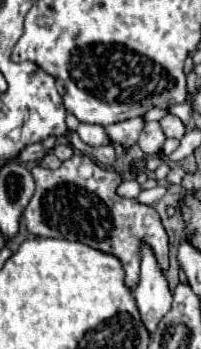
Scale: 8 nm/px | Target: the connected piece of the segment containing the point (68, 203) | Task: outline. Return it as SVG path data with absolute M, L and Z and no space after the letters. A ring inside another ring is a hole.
M76 151L72 159L64 161L60 169L50 171L40 165L32 169L36 191L24 209L24 223L30 233L38 237L56 237L80 241L104 253L116 255L126 271L126 285L130 289L138 283L140 271L140 243L152 247L160 267L168 269L168 237L158 213L138 199L124 199L116 193L122 183L120 173L98 167L88 155Z

